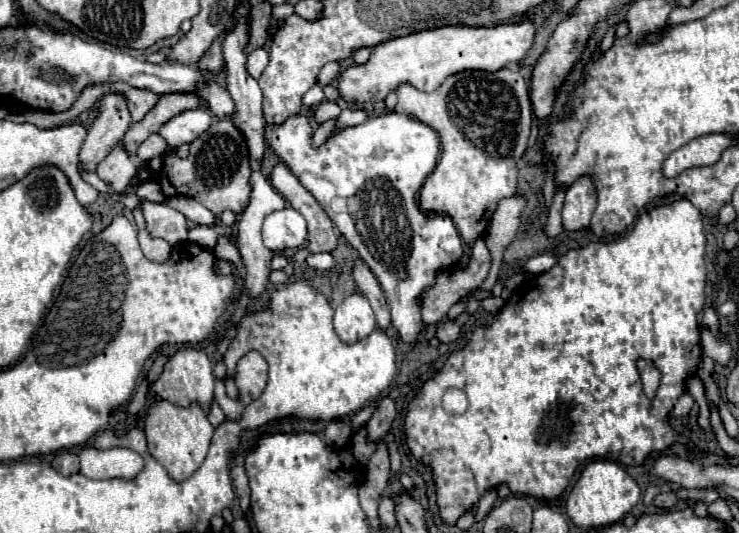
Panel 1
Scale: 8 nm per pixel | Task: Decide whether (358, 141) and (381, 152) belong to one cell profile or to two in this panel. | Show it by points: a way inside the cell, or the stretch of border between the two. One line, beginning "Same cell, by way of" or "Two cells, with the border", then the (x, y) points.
Same cell, by way of (378, 146)

